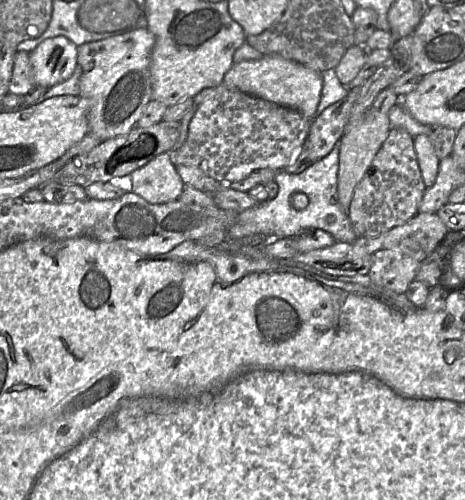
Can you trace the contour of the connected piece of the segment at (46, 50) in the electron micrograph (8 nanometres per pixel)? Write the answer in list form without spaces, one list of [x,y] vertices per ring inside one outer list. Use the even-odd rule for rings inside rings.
[[[64,36],[48,38],[29,52],[36,87],[51,88],[67,80],[77,66],[78,47]]]

